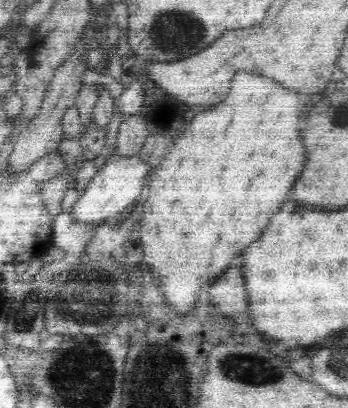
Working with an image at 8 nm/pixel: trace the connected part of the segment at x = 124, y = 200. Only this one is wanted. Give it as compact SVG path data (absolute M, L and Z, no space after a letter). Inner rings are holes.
M113 153L104 164L104 167L98 169L94 177L89 181L84 193L78 197L70 214L74 216L76 222L86 222L86 224L104 225L104 220L118 217L117 213L127 213L136 205L139 195L143 190L144 180L154 169L152 164L140 160L138 156L130 157Z

